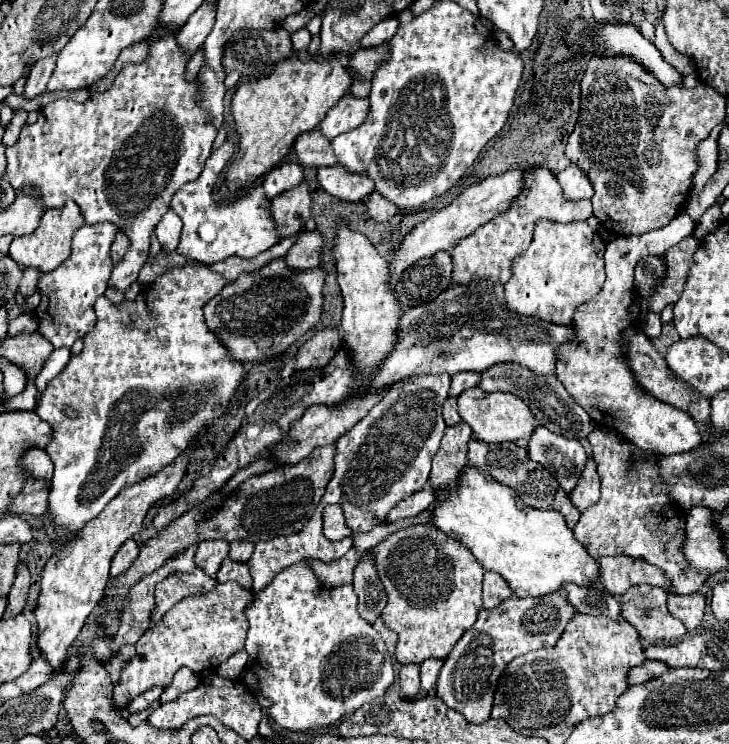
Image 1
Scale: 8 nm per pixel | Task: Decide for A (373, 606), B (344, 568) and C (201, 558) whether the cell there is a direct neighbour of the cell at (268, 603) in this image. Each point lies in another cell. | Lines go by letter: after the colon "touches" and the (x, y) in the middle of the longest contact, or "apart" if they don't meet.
A: touches (357, 606)
B: touches (321, 583)
C: apart

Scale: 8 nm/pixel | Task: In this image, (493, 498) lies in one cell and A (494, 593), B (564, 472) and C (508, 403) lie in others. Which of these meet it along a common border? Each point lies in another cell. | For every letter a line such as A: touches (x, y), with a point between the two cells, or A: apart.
A: touches (502, 577)
B: apart
C: apart

